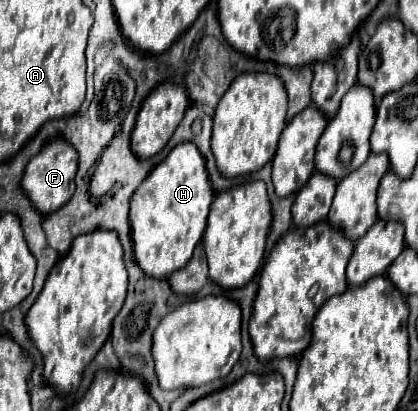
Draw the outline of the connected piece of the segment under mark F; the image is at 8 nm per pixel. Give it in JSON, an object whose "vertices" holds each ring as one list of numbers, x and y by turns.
{"vertices":[[57,139,57,141,47,143,37,155,31,157,31,161,25,167,21,187,27,193,27,197,33,201,35,209,47,215,51,211,61,209,71,199,75,191,75,175,77,175,77,153,71,147,71,143]]}

